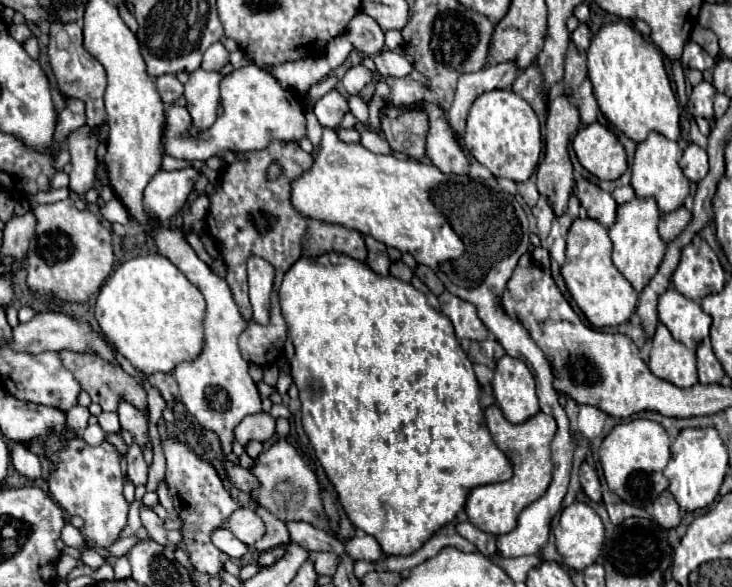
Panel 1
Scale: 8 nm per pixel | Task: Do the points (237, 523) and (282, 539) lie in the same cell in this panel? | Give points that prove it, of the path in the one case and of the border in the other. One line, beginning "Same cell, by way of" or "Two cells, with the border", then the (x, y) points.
Two cells, with the border (252, 549), (254, 544), (259, 542), (266, 533), (266, 525), (262, 518), (256, 514), (255, 510)

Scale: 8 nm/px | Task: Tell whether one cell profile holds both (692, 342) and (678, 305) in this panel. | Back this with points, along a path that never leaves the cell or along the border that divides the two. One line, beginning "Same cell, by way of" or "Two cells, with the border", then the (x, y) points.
Same cell, by way of (684, 320)

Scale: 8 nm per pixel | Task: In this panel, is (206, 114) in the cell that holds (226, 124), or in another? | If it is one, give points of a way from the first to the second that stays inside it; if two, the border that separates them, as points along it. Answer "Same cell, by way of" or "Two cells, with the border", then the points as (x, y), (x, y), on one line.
Two cells, with the border (186, 108), (192, 117), (189, 133), (193, 137), (204, 133), (204, 130), (208, 130), (210, 126), (213, 126), (217, 116)

